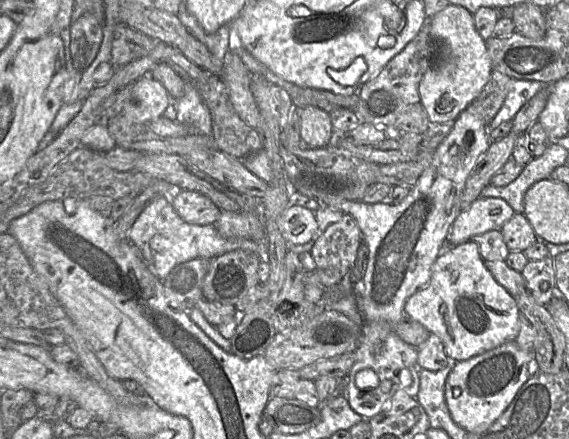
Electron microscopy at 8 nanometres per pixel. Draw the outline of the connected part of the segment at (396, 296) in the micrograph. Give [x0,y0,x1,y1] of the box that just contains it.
[317,100,490,419]

